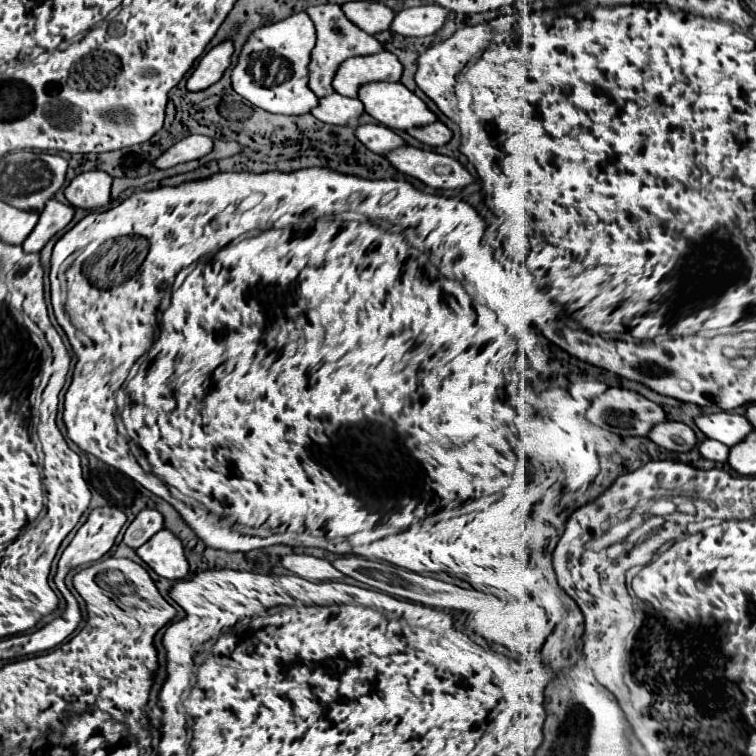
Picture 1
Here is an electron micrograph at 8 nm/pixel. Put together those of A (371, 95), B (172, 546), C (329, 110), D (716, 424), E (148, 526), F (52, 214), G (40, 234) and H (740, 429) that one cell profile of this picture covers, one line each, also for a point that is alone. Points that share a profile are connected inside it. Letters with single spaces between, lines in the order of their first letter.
A
B
C
D H
E
F G

